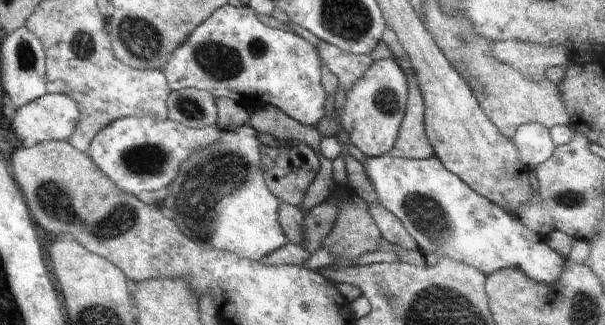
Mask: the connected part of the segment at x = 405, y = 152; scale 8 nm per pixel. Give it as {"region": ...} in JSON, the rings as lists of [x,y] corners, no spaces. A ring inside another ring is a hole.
{"region":[[[407,76],[409,95],[396,140],[386,155],[401,159],[425,159],[435,154],[424,126],[424,101],[417,78]]]}

